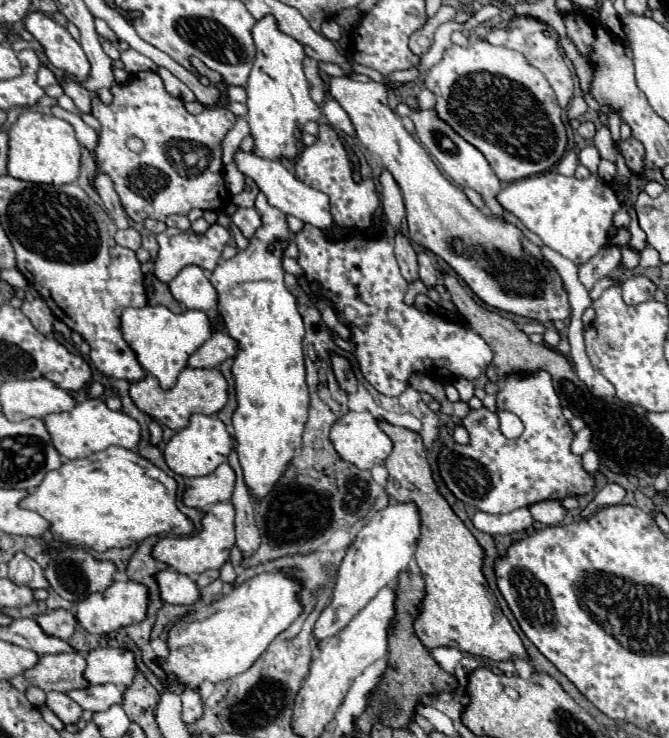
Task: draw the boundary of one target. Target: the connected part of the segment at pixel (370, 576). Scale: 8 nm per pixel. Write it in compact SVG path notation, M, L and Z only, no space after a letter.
M390 501L386 509L378 511L360 529L360 533L356 535L354 543L348 547L346 557L338 567L338 583L334 587L334 597L330 599L330 603L324 607L324 611L314 623L312 639L316 645L328 637L338 635L382 587L392 585L398 573L408 569L408 563L416 551L418 537L420 537L420 515L416 505L412 503Z

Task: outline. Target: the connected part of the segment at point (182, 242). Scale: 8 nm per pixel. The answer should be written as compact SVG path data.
M214 223L214 225L210 225L210 229L206 233L180 231L178 228L168 227L164 233L156 235L156 239L158 239L158 253L154 257L154 275L162 283L170 283L178 275L178 271L188 265L198 265L206 271L212 271L222 257L222 249L228 243L230 233L226 227Z

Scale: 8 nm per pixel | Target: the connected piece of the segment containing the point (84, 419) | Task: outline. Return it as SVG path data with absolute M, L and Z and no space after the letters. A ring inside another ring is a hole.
M86 399L78 403L72 411L52 413L44 417L44 425L52 437L54 449L66 459L82 459L96 451L104 451L110 445L118 445L134 451L140 441L138 421L124 415L122 411L110 411L102 399Z

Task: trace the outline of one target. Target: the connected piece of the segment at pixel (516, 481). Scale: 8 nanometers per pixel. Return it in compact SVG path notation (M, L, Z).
M544 369L528 371L528 373L510 373L504 377L504 387L496 395L498 409L506 409L516 413L524 423L524 433L518 439L506 439L498 427L498 415L490 409L472 409L466 417L466 429L470 435L468 445L454 443L450 447L442 447L438 455L438 473L446 487L466 505L476 507L484 513L510 513L520 507L530 507L534 503L546 499L566 499L566 497L584 497L594 489L596 477L582 467L582 457L570 451L570 443L574 439L574 431L570 429L566 417L562 415L560 399L552 387L552 379Z

